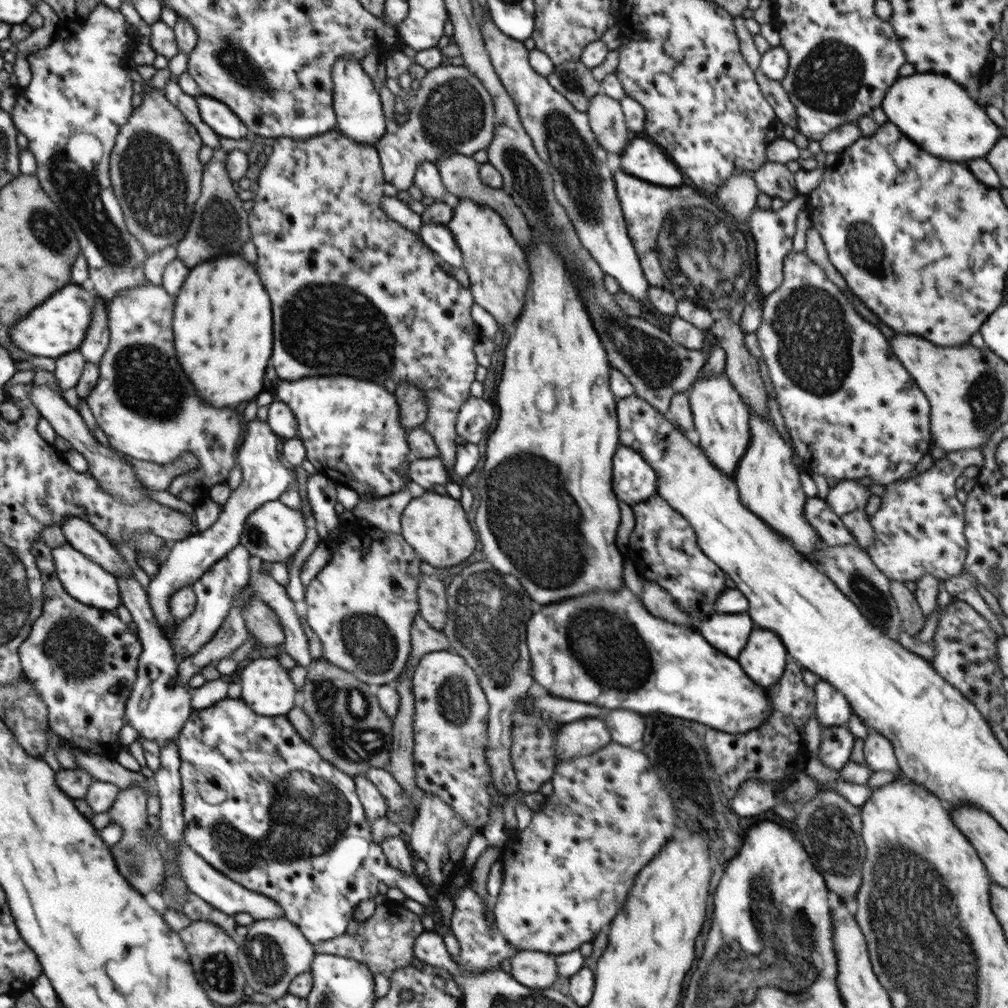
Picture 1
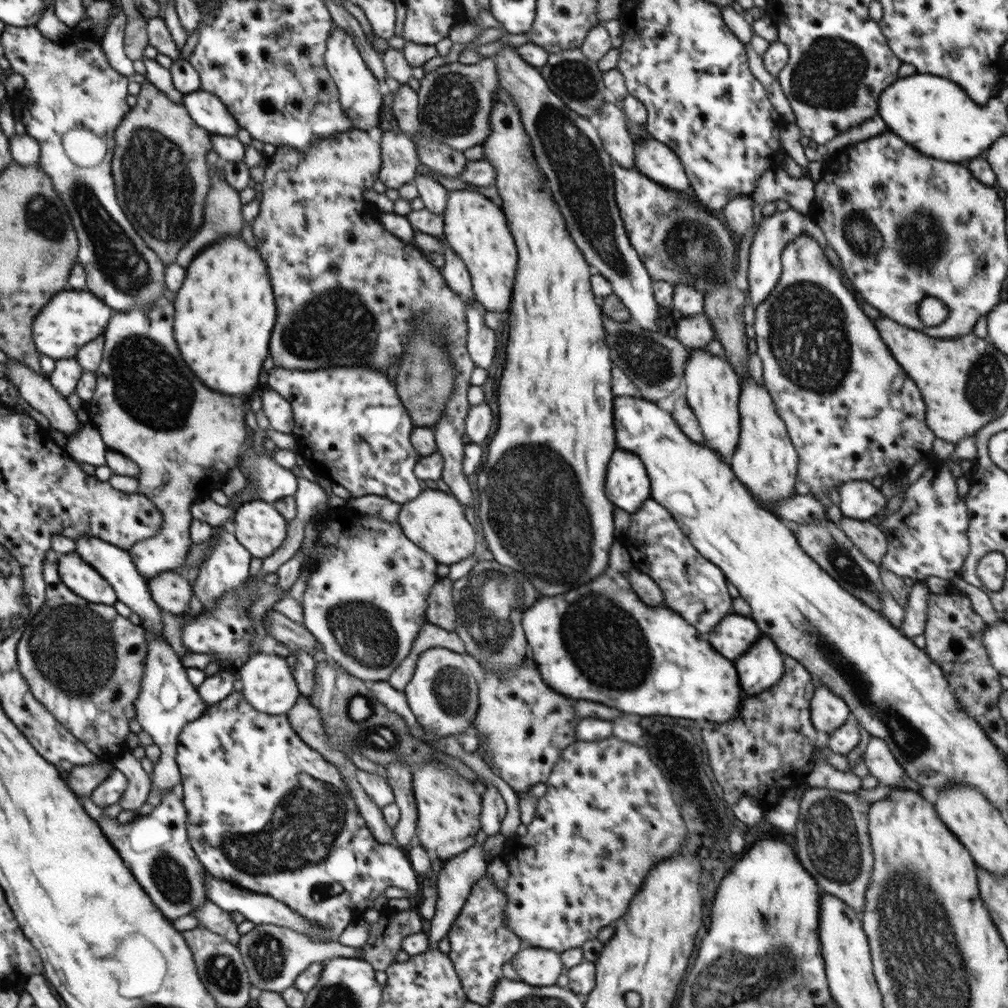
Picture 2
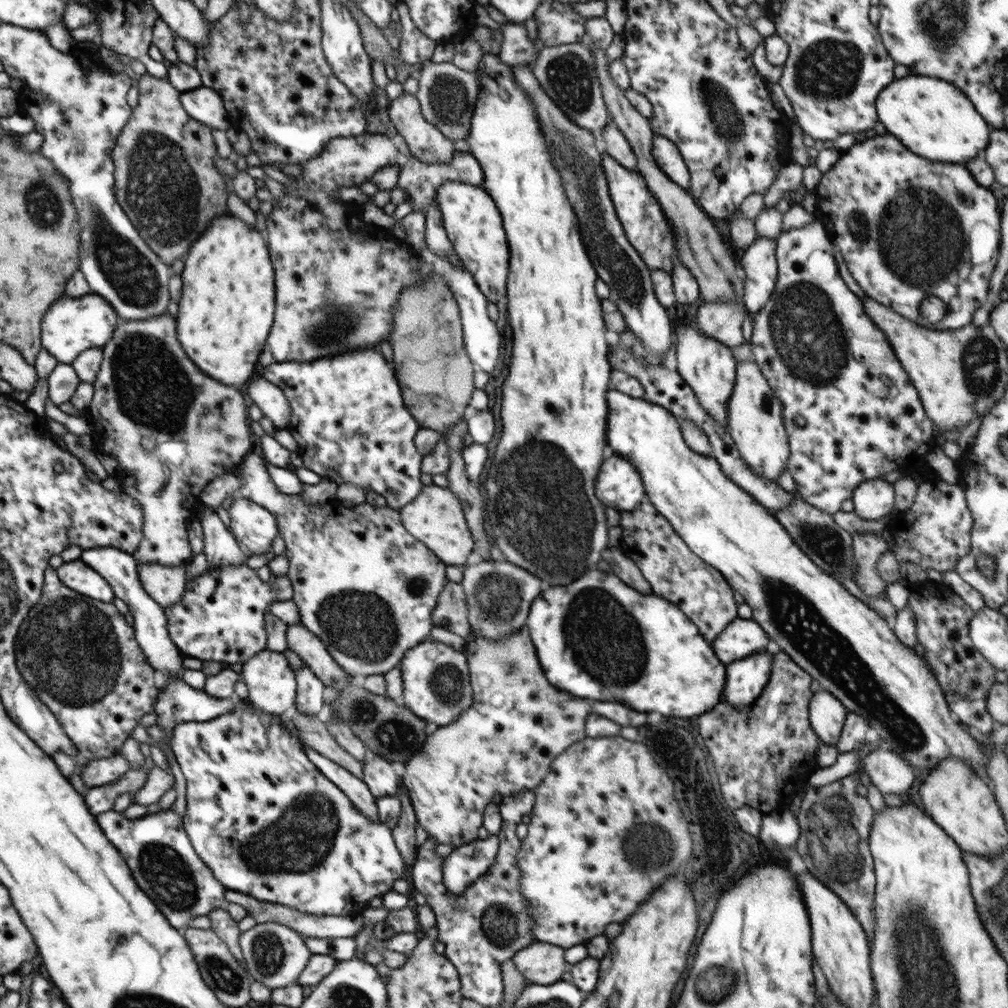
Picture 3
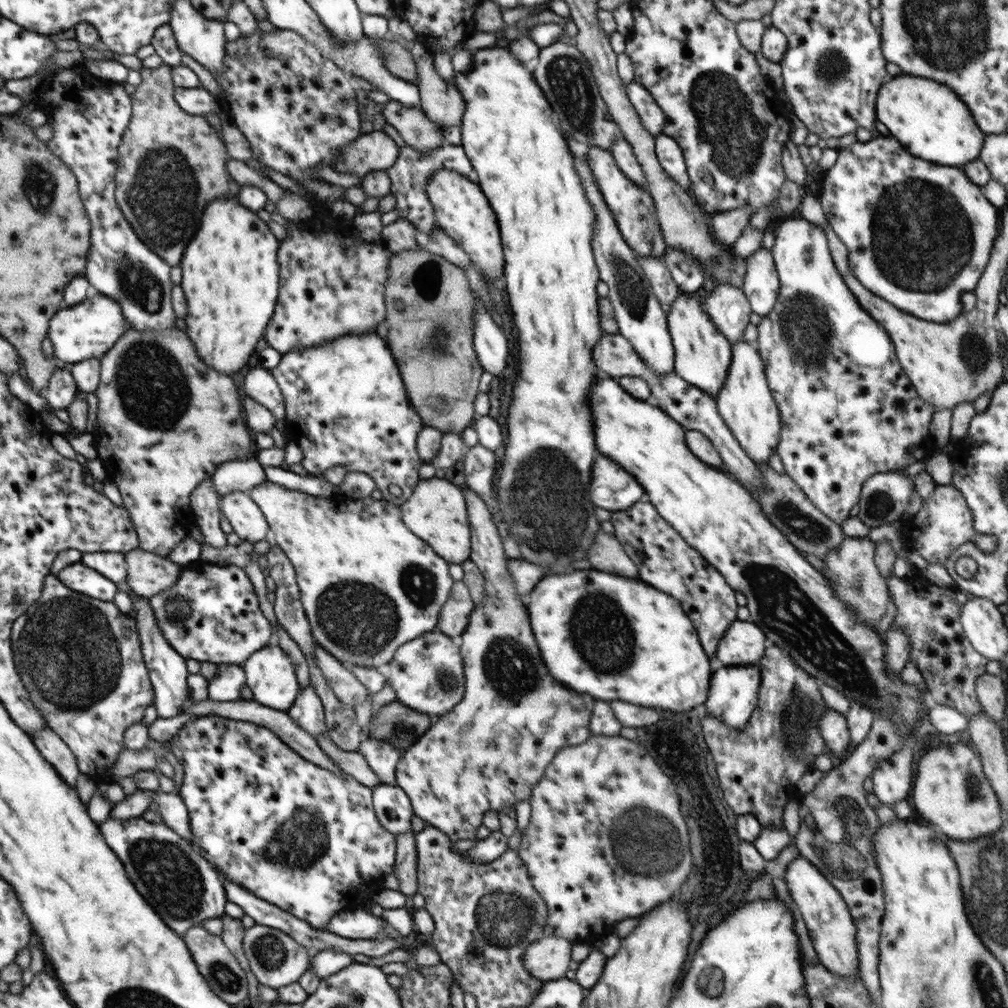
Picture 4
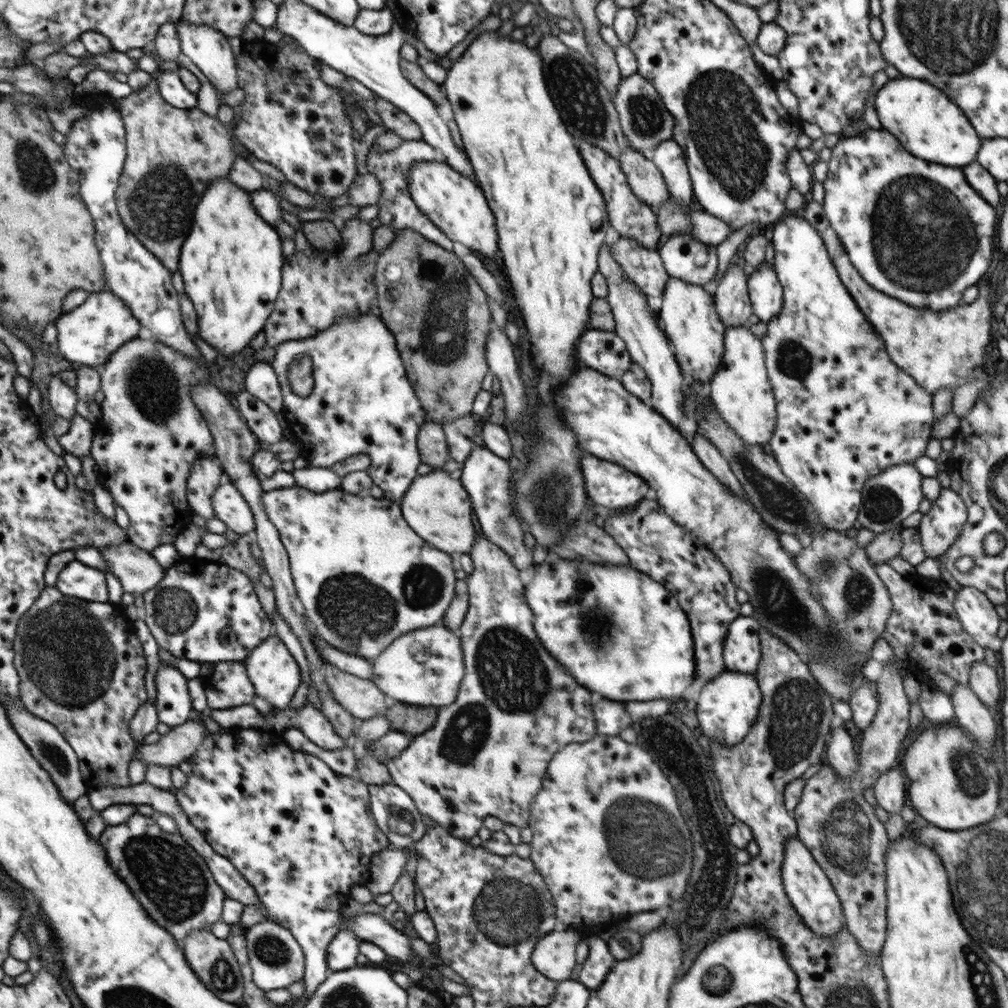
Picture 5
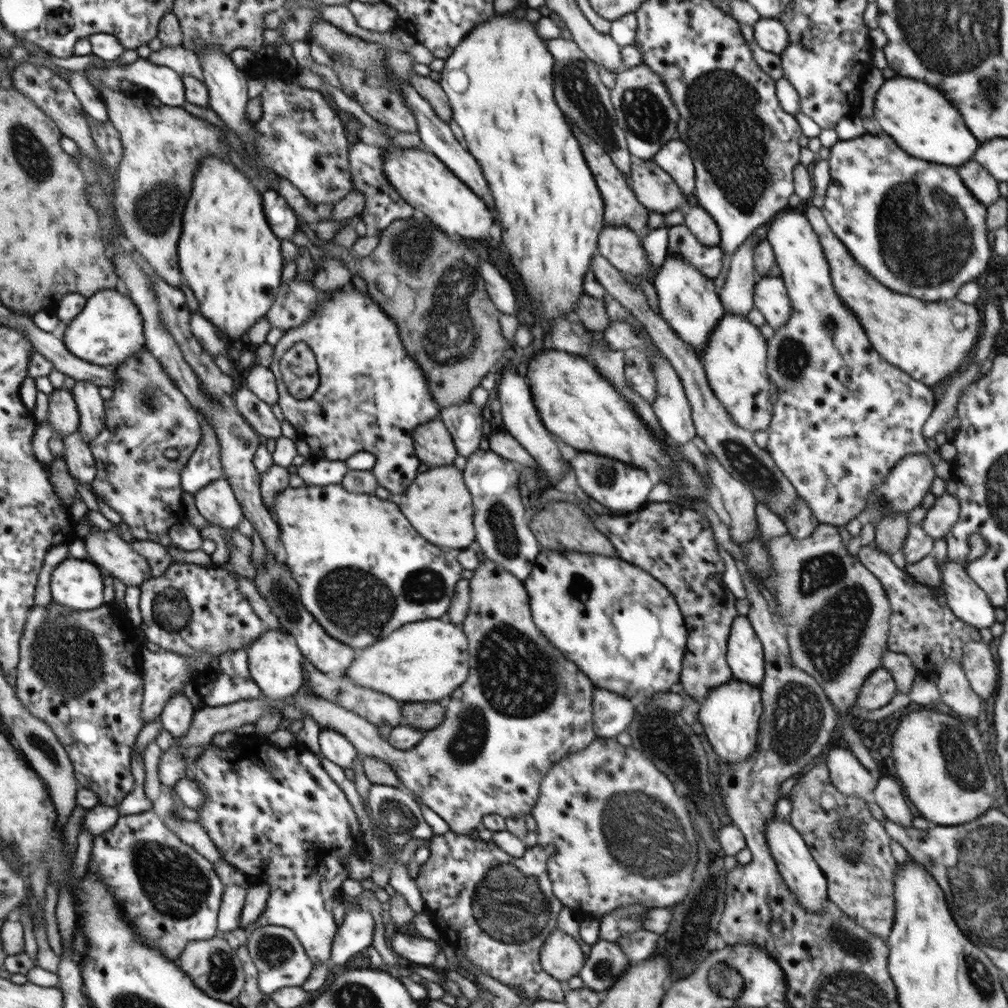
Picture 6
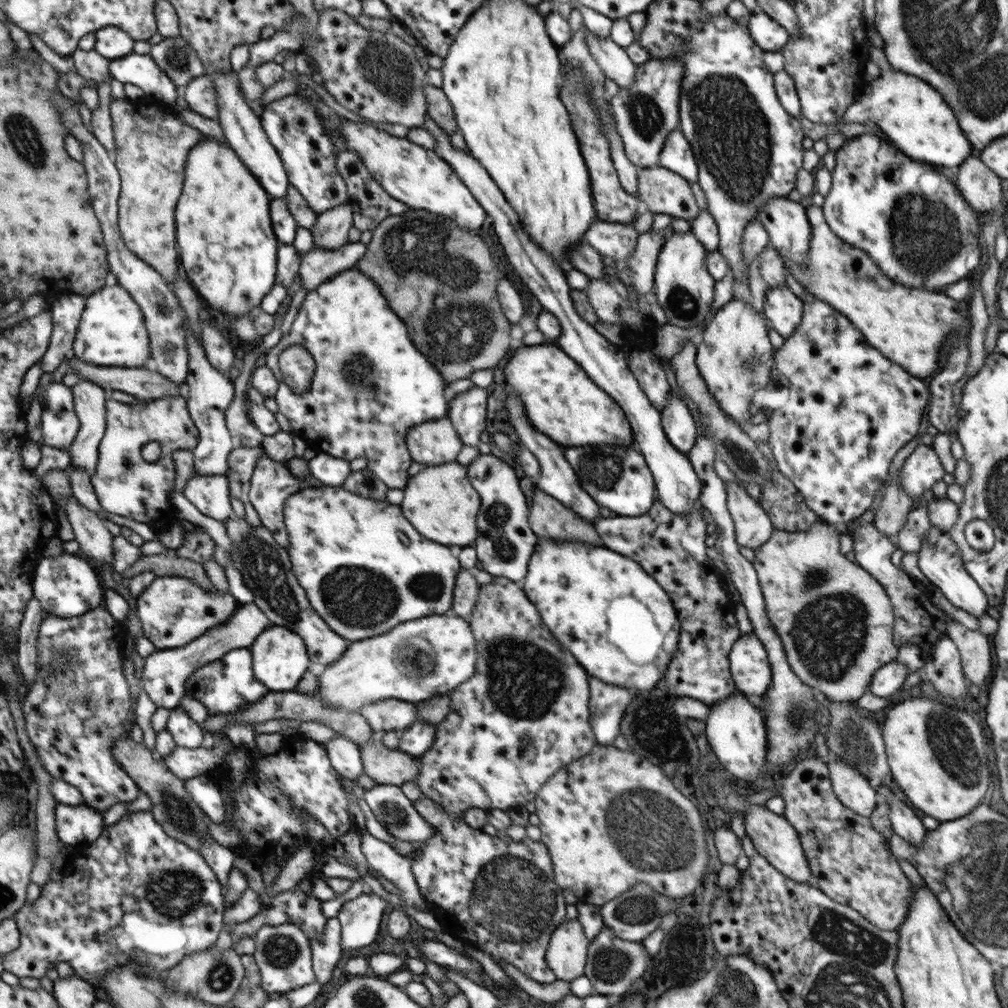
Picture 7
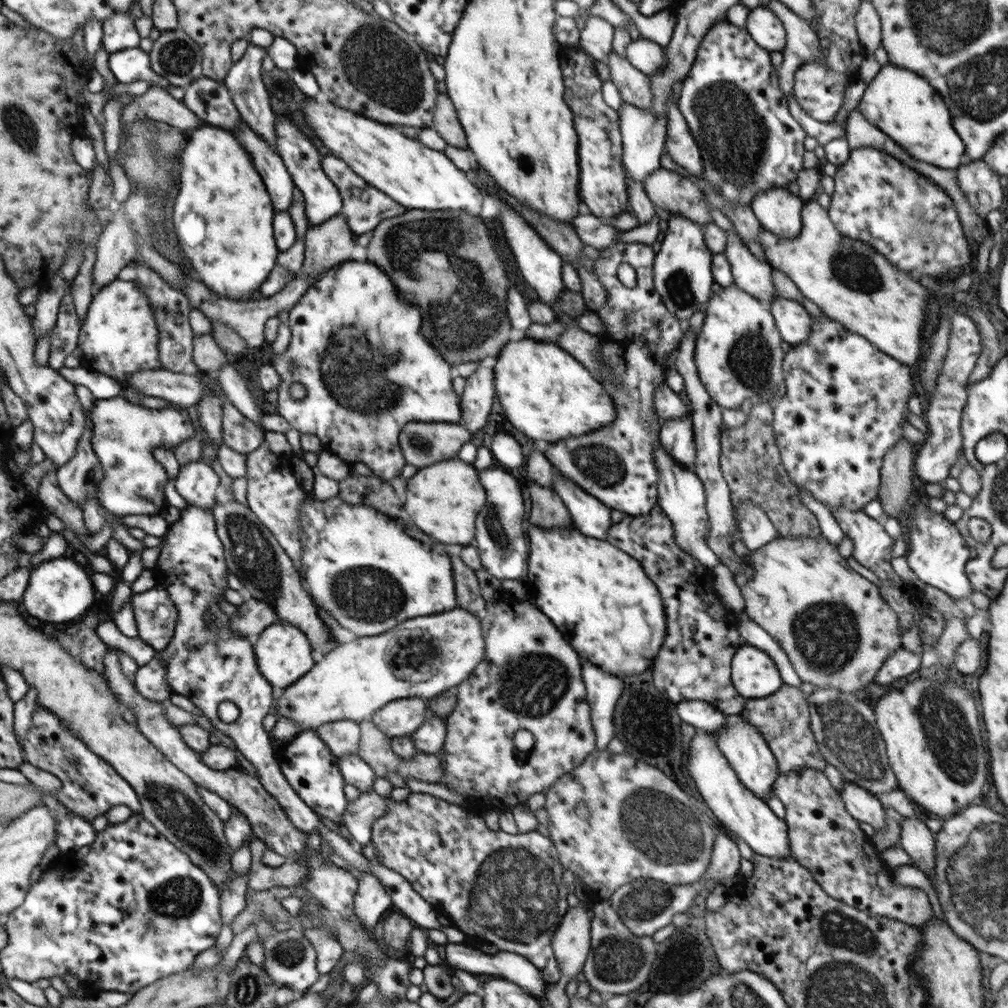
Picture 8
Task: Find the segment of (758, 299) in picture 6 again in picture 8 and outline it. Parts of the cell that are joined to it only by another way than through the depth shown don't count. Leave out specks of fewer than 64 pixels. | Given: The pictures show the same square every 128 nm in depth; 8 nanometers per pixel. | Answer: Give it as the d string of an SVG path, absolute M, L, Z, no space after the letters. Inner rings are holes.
M776 296L771 302L770 312L784 342L796 346L810 338L812 318L802 303Z

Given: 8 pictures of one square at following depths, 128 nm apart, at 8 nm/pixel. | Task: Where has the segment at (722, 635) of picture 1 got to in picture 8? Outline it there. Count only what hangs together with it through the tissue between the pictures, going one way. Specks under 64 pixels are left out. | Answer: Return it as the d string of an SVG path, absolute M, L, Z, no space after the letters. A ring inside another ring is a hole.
M748 643L738 648L732 657L731 682L747 699L766 698L785 684L774 660Z

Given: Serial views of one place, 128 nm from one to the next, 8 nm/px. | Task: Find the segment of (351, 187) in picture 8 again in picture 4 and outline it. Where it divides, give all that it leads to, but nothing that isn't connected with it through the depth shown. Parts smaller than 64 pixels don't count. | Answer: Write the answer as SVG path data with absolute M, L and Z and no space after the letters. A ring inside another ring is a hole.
M442 144L442 147L436 147L434 151L416 151L411 146L404 145L399 148L397 161L385 171L392 182L390 193L396 198L396 214L398 219L408 220L414 230L416 230L417 240L420 247L428 244L430 232L434 232L434 226L437 226L436 214L434 214L432 205L426 195L428 186L428 177L440 169L453 170L465 177L474 169L470 159L466 156L461 145Z

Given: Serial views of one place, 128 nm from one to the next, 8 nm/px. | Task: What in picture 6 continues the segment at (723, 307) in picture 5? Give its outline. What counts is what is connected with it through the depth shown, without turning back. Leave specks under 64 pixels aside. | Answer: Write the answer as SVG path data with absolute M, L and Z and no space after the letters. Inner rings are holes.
M750 235L748 238L736 249L736 252L731 256L731 266L726 276L722 288L718 290L718 294L722 304L729 306L728 312L746 315L754 308L754 248L760 244L760 240L756 235Z

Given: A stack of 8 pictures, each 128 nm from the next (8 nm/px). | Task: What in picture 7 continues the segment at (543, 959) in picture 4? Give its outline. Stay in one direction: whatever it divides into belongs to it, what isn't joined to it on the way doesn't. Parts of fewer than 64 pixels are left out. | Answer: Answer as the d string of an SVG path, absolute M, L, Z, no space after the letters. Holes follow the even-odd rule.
M577 918L564 920L554 929L545 959L558 980L570 983L584 975L590 944Z

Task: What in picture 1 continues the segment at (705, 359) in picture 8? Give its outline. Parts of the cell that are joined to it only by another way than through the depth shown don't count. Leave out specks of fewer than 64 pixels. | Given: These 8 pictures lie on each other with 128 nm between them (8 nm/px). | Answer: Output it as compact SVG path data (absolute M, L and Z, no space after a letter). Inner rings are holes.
M749 411L749 428L750 443L734 475L740 500L773 530L794 543L796 551L800 551L806 559L817 564L814 560L814 551L822 540L818 537L814 526L804 516L808 497L800 485L799 472L792 457L792 447L780 436L774 422L765 416L757 416Z

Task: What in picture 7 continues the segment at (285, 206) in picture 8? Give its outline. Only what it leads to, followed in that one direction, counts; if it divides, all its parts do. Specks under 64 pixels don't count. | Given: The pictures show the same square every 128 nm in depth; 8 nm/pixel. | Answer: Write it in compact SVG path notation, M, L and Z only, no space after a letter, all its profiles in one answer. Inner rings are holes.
M234 71L228 72L228 74L214 72L211 78L214 84L217 85L217 101L220 105L220 115L217 121L221 124L228 144L234 149L234 152L237 152L237 155L245 161L250 172L254 173L254 176L257 177L262 188L264 188L272 199L285 199L289 185L286 169L284 169L284 165L282 165L280 155L278 155L278 152L276 152L276 149L272 146L270 139L268 139L266 131L262 128L260 117L256 116L256 114L250 110L250 106L246 104L244 94L242 94L240 84L238 84L238 74Z

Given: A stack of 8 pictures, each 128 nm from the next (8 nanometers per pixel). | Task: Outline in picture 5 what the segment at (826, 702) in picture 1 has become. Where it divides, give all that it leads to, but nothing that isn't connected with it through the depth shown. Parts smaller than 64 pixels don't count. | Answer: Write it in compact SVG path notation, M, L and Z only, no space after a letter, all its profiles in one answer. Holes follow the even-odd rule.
M841 725L837 728L831 728L830 739L827 742L826 764L834 768L834 772L840 778L850 778L858 770L858 759L854 753L854 740L848 734L848 731Z

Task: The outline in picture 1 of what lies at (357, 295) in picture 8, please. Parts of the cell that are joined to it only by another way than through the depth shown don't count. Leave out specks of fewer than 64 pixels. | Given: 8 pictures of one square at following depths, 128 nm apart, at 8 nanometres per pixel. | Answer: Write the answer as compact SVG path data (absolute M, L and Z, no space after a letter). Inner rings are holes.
M314 376L300 380L280 380L273 383L275 399L285 402L297 420L298 439L306 448L307 460L314 465L320 475L338 485L362 494L376 494L385 497L402 492L406 482L410 484L407 470L410 447L407 444L406 430L401 424L401 415L395 393L390 393L384 385L366 382L354 376Z

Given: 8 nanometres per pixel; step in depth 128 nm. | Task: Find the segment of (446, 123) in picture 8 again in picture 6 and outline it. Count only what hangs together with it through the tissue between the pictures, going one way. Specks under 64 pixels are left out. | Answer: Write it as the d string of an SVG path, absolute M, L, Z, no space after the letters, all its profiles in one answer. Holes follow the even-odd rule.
M413 71L410 74L409 82L418 91L418 94L430 103L438 118L447 123L452 120L452 109L448 95L445 94L445 90L439 81L432 80L429 76L422 76Z

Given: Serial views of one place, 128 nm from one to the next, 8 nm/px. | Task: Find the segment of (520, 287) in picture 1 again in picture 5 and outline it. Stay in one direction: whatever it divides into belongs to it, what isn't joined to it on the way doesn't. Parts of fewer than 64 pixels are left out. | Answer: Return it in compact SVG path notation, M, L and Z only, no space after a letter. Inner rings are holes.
M438 161L412 163L406 180L413 202L450 240L461 242L472 252L476 250L486 257L495 256L499 251L495 216L478 184Z

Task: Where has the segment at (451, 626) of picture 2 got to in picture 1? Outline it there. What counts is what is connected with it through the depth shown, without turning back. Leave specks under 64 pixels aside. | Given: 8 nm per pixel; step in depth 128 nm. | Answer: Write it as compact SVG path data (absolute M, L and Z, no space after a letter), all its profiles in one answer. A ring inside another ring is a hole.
M422 574L418 580L419 614L430 627L442 631L448 621L448 597L444 581L437 576Z

